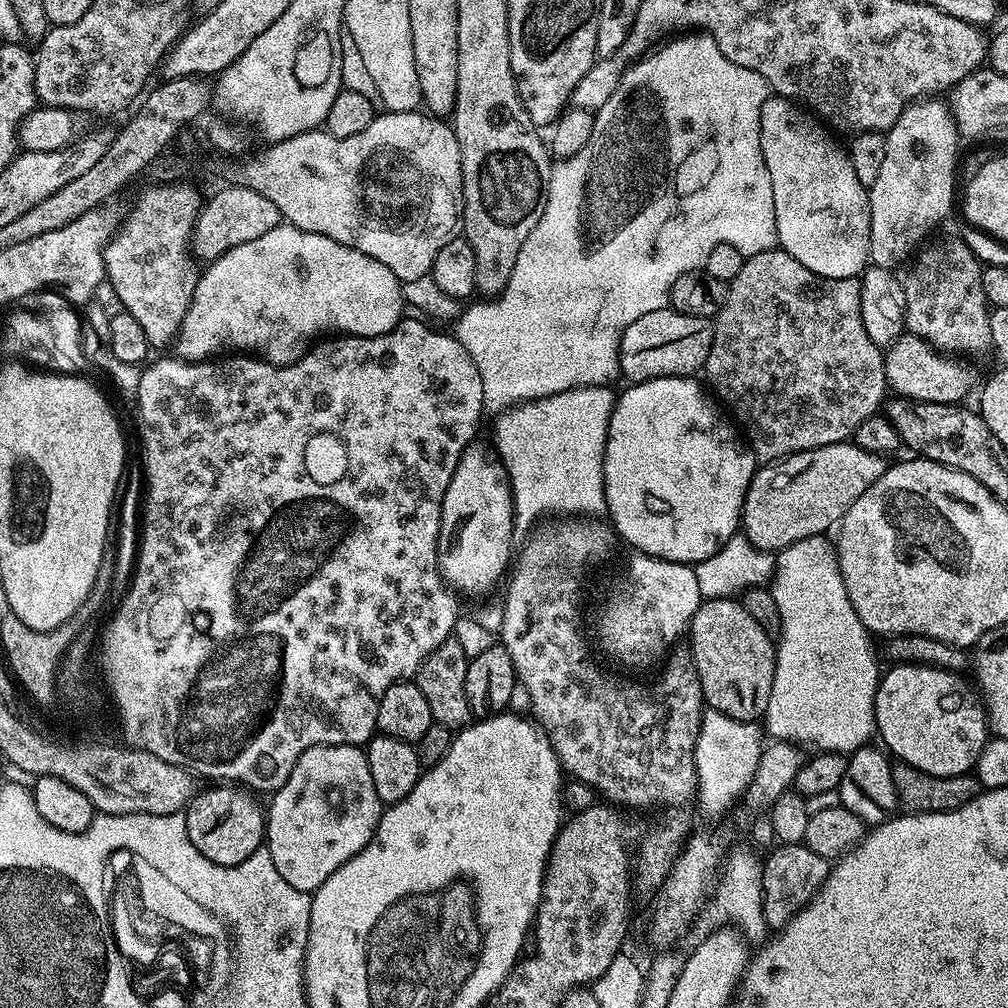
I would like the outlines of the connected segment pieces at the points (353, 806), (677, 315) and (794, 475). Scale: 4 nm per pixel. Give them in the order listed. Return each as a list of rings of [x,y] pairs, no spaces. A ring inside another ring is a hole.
[[[319,744],[306,750],[298,758],[290,778],[278,791],[271,793],[272,805],[266,808],[266,847],[278,874],[294,886],[294,890],[313,893],[354,854],[358,854],[372,840],[380,821],[382,805],[378,790],[374,790],[374,777],[370,775],[368,753],[355,744]]]
[[[671,306],[659,308],[650,314],[642,314],[642,318],[630,322],[630,326],[624,328],[620,339],[620,371],[623,379],[628,379],[628,382],[639,382],[653,380],[659,376],[691,377],[696,372],[699,373],[712,349],[713,327],[713,321],[709,317],[682,314]]]
[[[855,442],[818,446],[814,450],[799,452],[785,460],[765,463],[757,467],[750,486],[746,490],[742,513],[742,532],[755,547],[767,550],[779,550],[798,542],[802,538],[822,536],[831,533],[839,525],[840,519],[886,474],[889,461],[879,452],[862,450]]]

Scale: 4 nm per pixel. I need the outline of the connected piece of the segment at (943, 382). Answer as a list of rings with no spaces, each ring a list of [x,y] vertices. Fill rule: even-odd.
[[[899,336],[894,343],[887,345],[884,352],[884,373],[888,379],[888,388],[895,395],[905,396],[907,400],[960,404],[963,396],[972,388],[972,374],[954,360],[957,359],[947,358],[929,347],[920,336]]]

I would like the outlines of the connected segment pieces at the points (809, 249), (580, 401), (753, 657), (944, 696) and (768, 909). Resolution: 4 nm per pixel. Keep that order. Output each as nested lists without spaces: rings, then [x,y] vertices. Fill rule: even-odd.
[[[769,95],[760,111],[762,158],[766,158],[766,170],[770,170],[770,186],[774,186],[774,218],[779,247],[798,258],[806,270],[819,276],[859,277],[870,264],[869,189],[858,182],[858,174],[854,174],[854,162],[850,162],[848,157],[848,148],[840,145],[831,134],[807,107],[786,96]]]
[[[611,387],[602,388],[571,388],[565,392],[542,396],[537,400],[525,400],[521,403],[512,405],[511,408],[505,408],[499,413],[496,425],[492,428],[491,439],[494,441],[496,453],[500,455],[500,461],[504,464],[504,469],[508,475],[508,481],[512,487],[512,506],[514,509],[514,520],[517,525],[528,524],[532,526],[541,519],[543,512],[552,512],[548,514],[600,514],[605,511],[604,507],[604,451],[606,450],[606,438],[608,437],[608,427],[612,411],[616,405],[617,393],[611,392]]]
[[[705,599],[690,625],[690,651],[702,682],[704,703],[711,711],[721,712],[735,720],[759,721],[768,711],[770,690],[774,686],[776,644],[773,637],[750,616],[739,599]]]
[[[896,664],[892,666],[889,672],[887,669],[887,671],[881,675],[880,685],[876,687],[876,732],[878,736],[884,739],[885,745],[883,744],[883,747],[887,749],[899,763],[909,764],[918,770],[926,770],[926,774],[934,774],[935,776],[963,776],[971,773],[973,769],[975,769],[978,754],[982,754],[982,746],[990,739],[990,729],[983,703],[978,699],[973,685],[969,683],[969,681],[968,685],[967,682],[963,680],[964,678],[963,675],[947,672],[945,668],[927,668],[921,664]]]
[[[804,843],[780,844],[767,857],[762,860],[762,910],[764,921],[769,929],[779,930],[786,927],[793,917],[807,906],[814,898],[814,894],[824,884],[830,871],[830,862],[822,858],[822,854],[814,854]]]

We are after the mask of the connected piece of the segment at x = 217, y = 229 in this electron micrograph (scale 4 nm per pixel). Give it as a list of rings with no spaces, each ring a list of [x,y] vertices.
[[[241,184],[224,186],[221,192],[216,192],[209,200],[207,197],[203,201],[192,237],[195,255],[204,262],[217,260],[219,256],[226,254],[226,250],[240,246],[242,242],[262,238],[266,230],[274,230],[280,223],[282,217],[278,206],[274,206],[270,198],[258,194],[258,190],[250,190]]]

